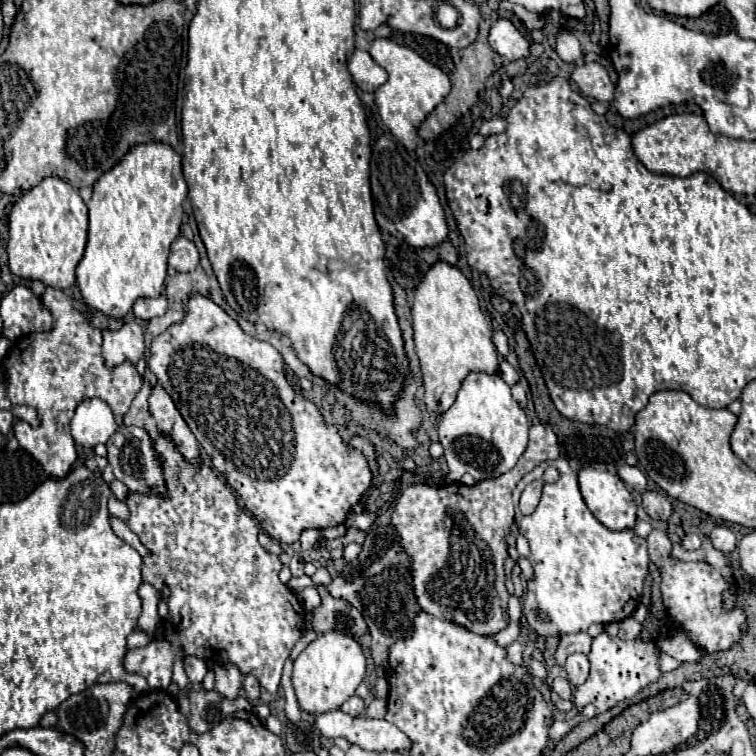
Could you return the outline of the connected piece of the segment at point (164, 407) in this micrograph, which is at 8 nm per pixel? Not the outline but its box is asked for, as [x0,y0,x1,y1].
[150,385,200,465]

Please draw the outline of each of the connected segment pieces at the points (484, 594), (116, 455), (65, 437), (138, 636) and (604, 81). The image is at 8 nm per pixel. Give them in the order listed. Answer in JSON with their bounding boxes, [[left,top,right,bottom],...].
[[390,425,560,635],[106,427,166,497],[2,287,142,477],[128,629,150,649],[572,63,614,103]]

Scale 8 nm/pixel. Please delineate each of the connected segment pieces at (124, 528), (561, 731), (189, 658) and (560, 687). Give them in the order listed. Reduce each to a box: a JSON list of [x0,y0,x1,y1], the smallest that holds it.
[[110,517,150,557],[550,719,572,741],[184,655,208,685],[552,677,572,699]]

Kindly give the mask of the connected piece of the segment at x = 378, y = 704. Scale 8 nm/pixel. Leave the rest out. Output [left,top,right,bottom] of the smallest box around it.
[366,699,386,719]

